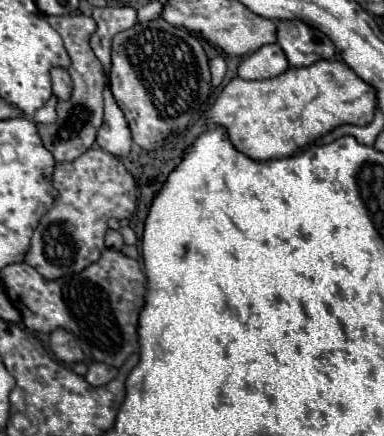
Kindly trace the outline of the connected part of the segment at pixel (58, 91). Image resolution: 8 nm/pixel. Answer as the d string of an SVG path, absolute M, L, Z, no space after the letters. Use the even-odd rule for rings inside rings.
M61 66L51 68L51 84L53 84L53 94L59 100L67 100L71 96L73 82L71 82L71 76L65 68L61 68Z

